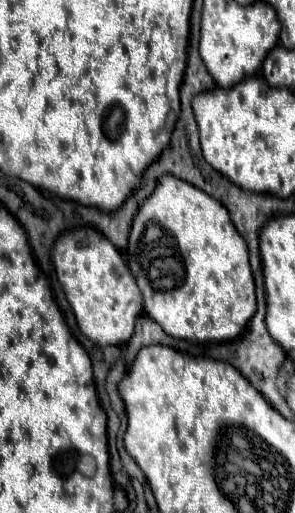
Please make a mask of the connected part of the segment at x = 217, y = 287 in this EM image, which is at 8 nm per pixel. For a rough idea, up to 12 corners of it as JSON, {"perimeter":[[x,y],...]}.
{"perimeter":[[163,175],[123,255],[171,337],[231,341],[255,313],[227,209]]}

